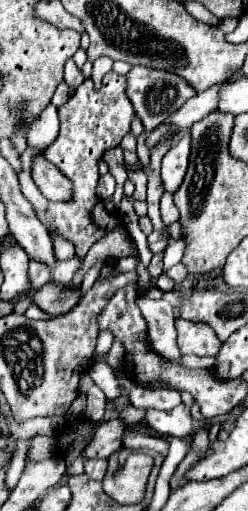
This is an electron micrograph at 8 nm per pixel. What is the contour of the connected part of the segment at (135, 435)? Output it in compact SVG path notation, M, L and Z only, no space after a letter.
M126 427L124 435L122 435L122 445L128 449L154 449L162 455L166 455L164 443L156 437L148 437L148 435L140 435L138 431L132 431L130 427Z

